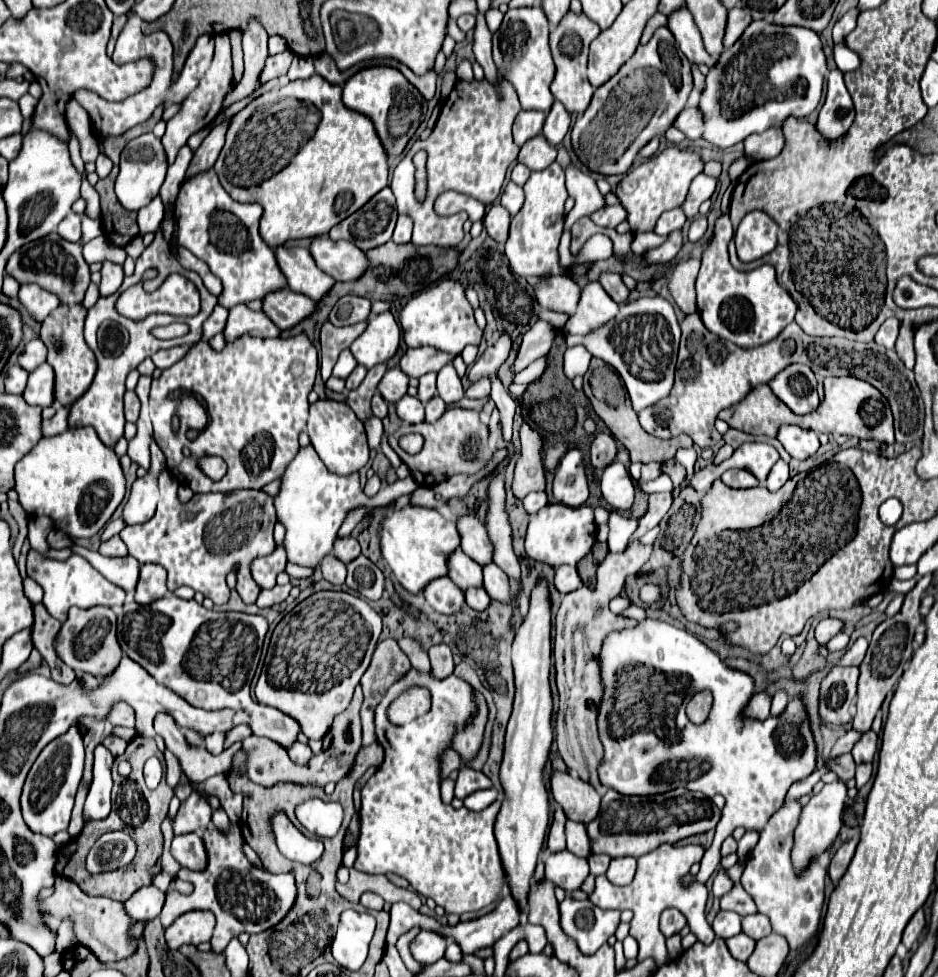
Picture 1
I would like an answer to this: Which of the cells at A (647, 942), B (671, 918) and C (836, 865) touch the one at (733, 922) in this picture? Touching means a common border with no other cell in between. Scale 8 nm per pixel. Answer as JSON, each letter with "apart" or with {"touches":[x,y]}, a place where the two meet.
{"A":{"touches":[713,931]},"B":"apart","C":"apart"}

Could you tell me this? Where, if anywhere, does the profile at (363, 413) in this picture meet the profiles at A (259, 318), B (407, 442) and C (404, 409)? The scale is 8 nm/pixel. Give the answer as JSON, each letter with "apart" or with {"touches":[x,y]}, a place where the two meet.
{"A":"apart","B":"apart","C":"apart"}

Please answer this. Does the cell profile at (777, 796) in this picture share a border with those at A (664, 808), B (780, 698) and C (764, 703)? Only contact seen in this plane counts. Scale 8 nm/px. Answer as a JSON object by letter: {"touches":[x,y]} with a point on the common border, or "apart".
{"A":{"touches":[658,793]},"B":{"touches":[781,712]},"C":{"touches":[753,717]}}

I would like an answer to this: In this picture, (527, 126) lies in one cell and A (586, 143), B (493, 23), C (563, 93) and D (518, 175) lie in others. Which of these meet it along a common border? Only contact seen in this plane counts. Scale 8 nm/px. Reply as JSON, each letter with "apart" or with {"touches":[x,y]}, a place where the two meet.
{"A":"apart","B":"apart","C":"apart","D":"apart"}

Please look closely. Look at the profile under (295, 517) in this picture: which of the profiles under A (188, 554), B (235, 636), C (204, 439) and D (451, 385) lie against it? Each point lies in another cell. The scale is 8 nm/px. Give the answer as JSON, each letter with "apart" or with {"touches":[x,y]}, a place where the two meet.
{"A":{"touches":[275,508]},"B":"apart","C":{"touches":[289,462]},"D":"apart"}

